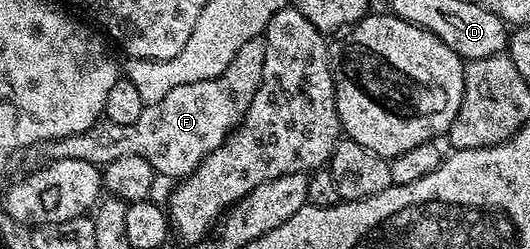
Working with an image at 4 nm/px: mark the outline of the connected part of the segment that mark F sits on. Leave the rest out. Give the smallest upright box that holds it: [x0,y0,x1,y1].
[47,39,266,178]

